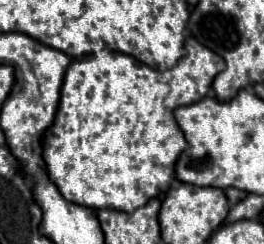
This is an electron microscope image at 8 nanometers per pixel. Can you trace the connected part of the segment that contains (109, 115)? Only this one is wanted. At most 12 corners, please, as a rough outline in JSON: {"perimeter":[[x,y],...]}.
{"perimeter":[[74,59],[44,137],[70,203],[132,213],[188,147],[224,59]]}

